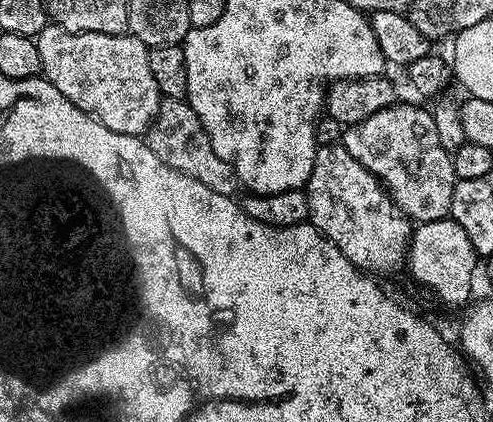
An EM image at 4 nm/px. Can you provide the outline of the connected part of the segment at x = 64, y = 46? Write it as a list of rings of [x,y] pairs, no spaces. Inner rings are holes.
[[[54,22],[48,23],[37,34],[35,41],[39,48],[42,75],[77,108],[100,120],[113,132],[140,137],[148,131],[163,101],[155,76],[151,73],[150,47],[127,32],[72,33]]]

